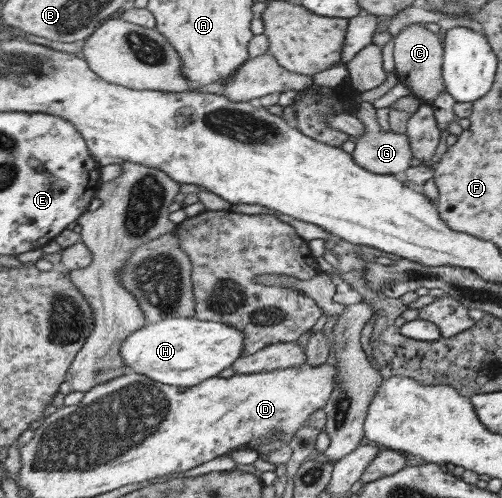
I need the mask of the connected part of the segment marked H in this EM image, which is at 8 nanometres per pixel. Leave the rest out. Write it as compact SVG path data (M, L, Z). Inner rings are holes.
M166 318L148 323L124 341L123 357L134 372L169 386L198 386L220 371L233 367L244 355L247 340L244 331L228 323L200 321L194 318Z

